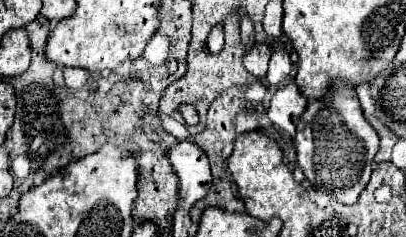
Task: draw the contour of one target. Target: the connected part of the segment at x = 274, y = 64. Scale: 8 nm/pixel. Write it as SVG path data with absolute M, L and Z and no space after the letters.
M273 50L271 60L269 60L269 70L267 70L267 80L271 86L279 84L283 78L291 74L291 60L287 50Z

